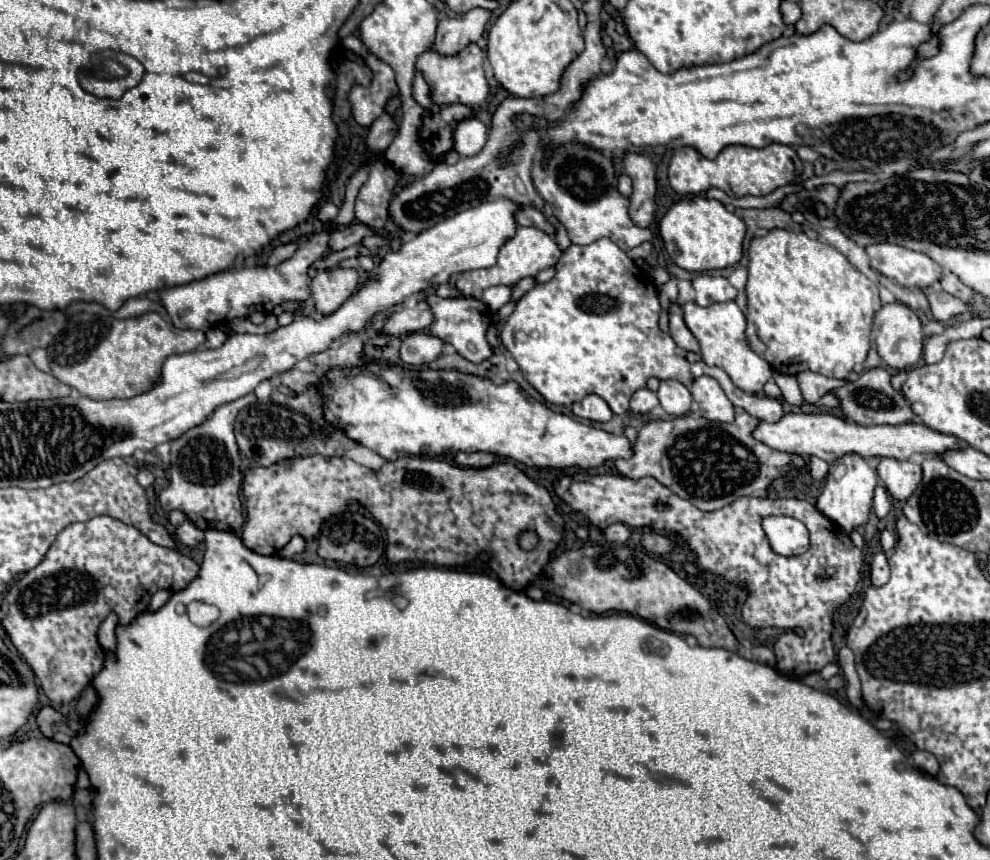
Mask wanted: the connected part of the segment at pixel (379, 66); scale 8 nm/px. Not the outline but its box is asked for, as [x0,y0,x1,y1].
[349,55,397,127]

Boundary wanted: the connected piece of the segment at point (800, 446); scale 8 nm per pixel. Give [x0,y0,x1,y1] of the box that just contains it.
[753,413,959,463]

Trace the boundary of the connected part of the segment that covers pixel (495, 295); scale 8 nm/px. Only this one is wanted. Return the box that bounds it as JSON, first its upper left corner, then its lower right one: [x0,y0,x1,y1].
[481,285,515,311]

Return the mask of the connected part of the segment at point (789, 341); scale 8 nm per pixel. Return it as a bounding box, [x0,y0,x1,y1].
[747,229,883,377]

